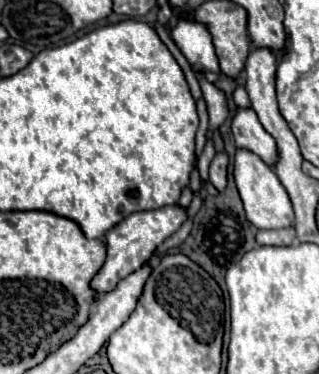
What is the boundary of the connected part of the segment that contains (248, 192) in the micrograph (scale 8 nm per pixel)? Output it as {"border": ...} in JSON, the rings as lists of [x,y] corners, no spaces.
{"border":[[[237,150],[235,154],[235,184],[239,190],[239,196],[243,200],[243,208],[247,214],[247,220],[259,228],[259,230],[277,230],[277,228],[287,228],[293,226],[295,214],[291,208],[291,200],[279,182],[277,174],[253,152],[249,150]]]}

